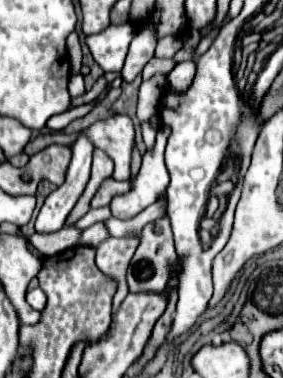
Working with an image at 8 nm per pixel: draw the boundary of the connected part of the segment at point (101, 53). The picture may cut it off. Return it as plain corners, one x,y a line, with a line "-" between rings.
120,24
120,26
108,26
106,30
92,34
86,38
86,44
94,56
94,60
100,64
104,72
120,72
130,40
134,38
134,26
132,24

